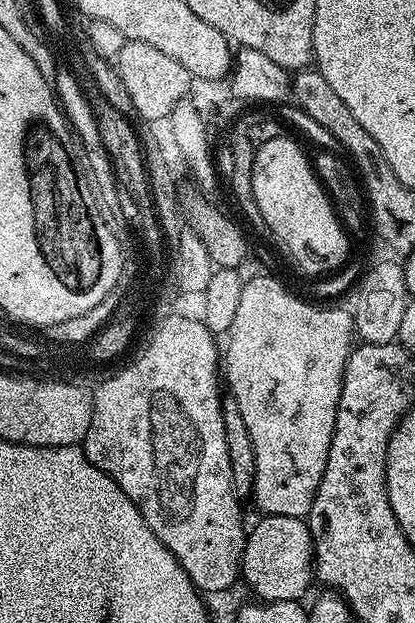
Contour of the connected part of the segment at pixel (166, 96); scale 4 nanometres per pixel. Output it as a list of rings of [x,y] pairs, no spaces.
[[[127,39],[124,49],[120,49],[116,60],[118,79],[134,106],[134,111],[142,119],[154,123],[157,119],[169,120],[173,107],[190,95],[192,76],[180,61],[168,57],[168,53],[160,53],[156,45],[148,45],[144,41]]]

